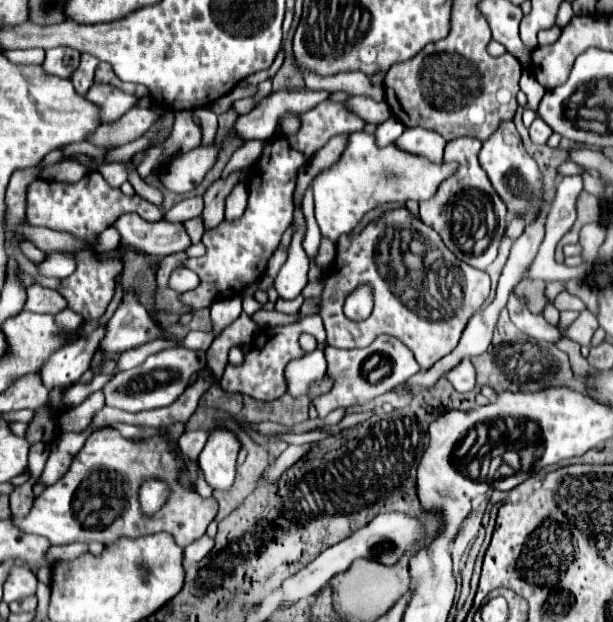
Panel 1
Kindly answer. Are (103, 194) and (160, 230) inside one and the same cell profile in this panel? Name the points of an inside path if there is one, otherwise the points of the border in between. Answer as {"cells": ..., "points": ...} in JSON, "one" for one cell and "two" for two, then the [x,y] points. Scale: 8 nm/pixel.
{"cells":"two","points":[[114,226],[119,217],[129,213],[136,213],[139,217],[150,223],[155,223],[155,221],[164,218]]}

